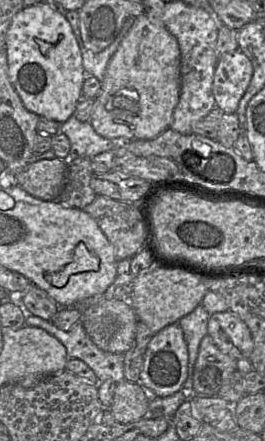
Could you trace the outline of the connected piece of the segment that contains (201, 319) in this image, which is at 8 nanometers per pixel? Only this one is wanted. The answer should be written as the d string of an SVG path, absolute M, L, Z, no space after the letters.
M198 305L191 313L182 317L178 324L184 333L185 342L188 350L188 372L187 379L183 384L186 391L185 400L194 395L193 391L193 372L194 364L198 355L198 349L202 338L207 334L207 326L210 314L203 305Z

